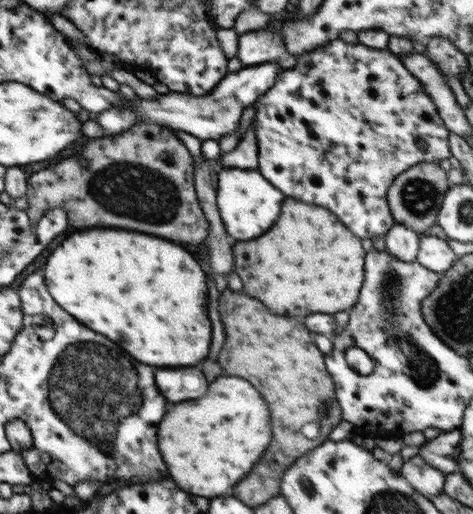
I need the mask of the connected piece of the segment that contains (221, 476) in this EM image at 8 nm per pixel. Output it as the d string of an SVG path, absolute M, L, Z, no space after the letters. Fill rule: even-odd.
M218 377L200 399L178 403L158 425L158 449L182 491L214 497L234 487L254 467L272 439L266 401L248 381Z

